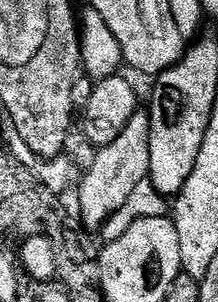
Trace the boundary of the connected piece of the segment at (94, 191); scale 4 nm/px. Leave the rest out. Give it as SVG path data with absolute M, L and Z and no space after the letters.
M137 111L126 123L126 127L114 139L114 143L101 145L95 150L96 158L84 173L78 189L78 215L81 224L89 232L99 232L110 215L118 211L130 199L138 183L149 180L150 171L150 127L152 118L147 112Z

